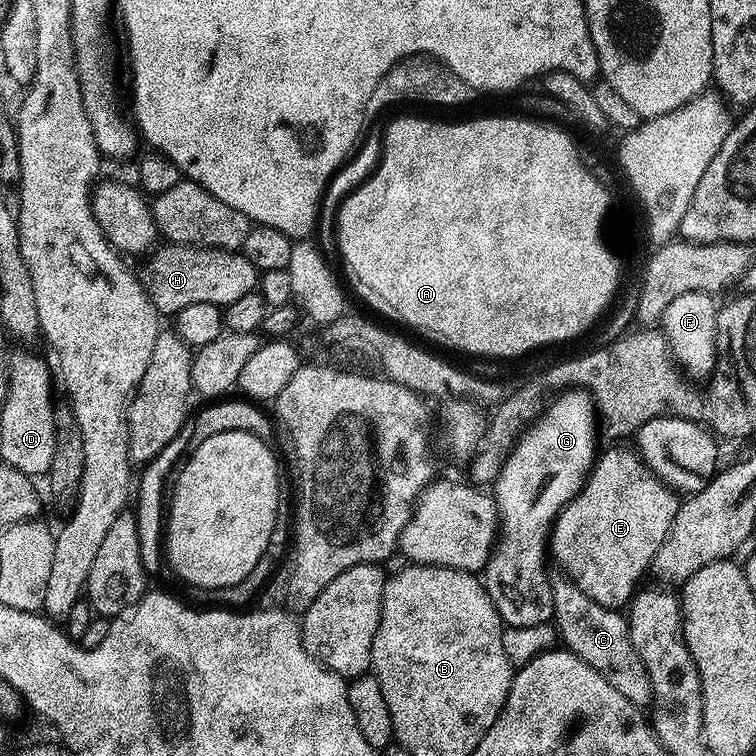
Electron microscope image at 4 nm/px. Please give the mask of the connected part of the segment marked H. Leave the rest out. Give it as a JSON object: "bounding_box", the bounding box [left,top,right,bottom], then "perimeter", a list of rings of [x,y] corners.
{"bounding_box":[138,243,258,318],"perimeter":[[[165,243],[157,247],[144,262],[144,269],[139,269],[138,279],[157,313],[165,317],[168,315],[168,318],[186,310],[186,306],[194,306],[194,302],[221,306],[233,304],[242,298],[242,294],[250,294],[258,288],[256,267],[239,251],[222,252],[217,248],[191,248],[185,244]]]}

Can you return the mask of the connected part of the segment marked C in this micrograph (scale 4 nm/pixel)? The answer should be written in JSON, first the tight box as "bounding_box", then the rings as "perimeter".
{"bounding_box":[550,571,653,709],"perimeter":[[[553,571],[550,579],[554,627],[563,647],[582,658],[582,662],[594,666],[594,670],[606,677],[610,686],[614,686],[614,690],[626,694],[630,702],[634,702],[639,708],[647,709],[653,703],[650,674],[642,658],[638,658],[638,650],[634,650],[630,642],[627,619],[617,609],[594,602],[594,598],[583,592],[572,581],[571,576],[563,571]]]}

